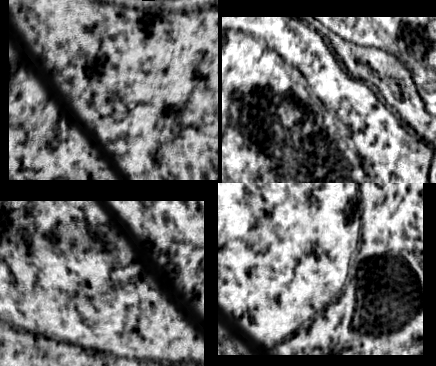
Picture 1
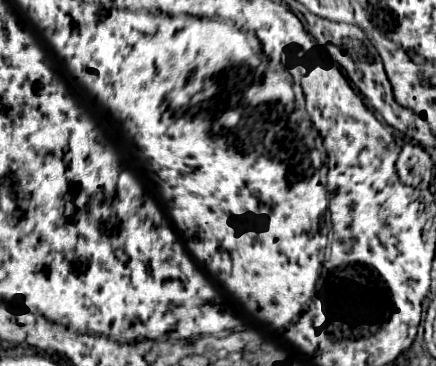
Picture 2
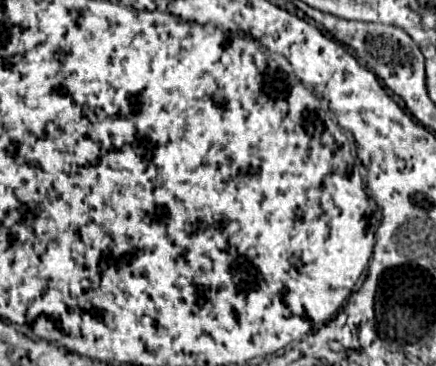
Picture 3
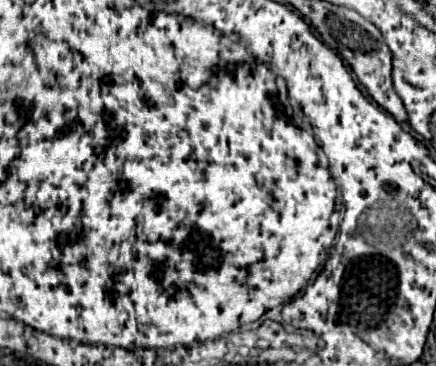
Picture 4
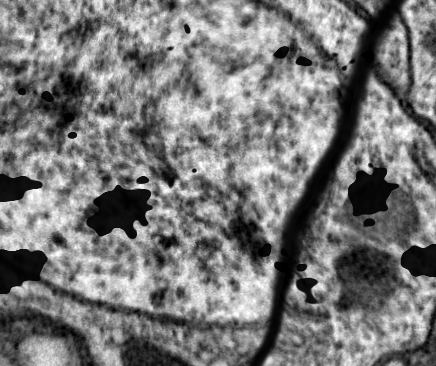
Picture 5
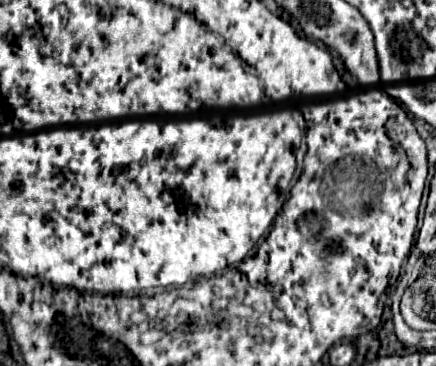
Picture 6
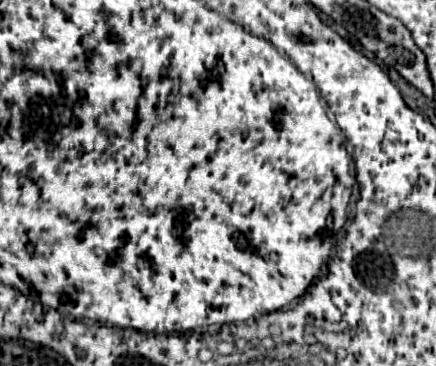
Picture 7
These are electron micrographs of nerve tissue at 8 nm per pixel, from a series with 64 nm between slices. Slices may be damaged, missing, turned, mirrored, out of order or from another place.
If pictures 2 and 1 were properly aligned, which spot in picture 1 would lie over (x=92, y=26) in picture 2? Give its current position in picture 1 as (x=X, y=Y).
(x=137, y=32)

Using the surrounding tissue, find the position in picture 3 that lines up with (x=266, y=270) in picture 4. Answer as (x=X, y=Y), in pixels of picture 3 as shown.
(x=302, y=285)

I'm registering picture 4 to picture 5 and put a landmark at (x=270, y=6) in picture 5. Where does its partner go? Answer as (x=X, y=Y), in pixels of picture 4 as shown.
(x=191, y=25)

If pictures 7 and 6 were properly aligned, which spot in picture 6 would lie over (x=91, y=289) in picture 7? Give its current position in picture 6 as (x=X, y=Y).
(x=27, y=237)

